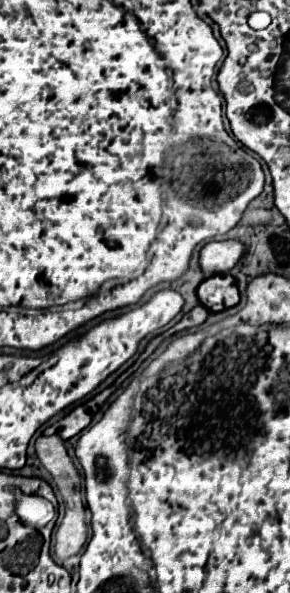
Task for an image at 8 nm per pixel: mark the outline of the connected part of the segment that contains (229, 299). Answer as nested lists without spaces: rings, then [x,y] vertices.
[[[214,274],[206,280],[202,280],[196,294],[198,294],[200,304],[206,306],[210,312],[226,310],[226,308],[238,304],[238,300],[240,300],[238,286],[230,274]]]

